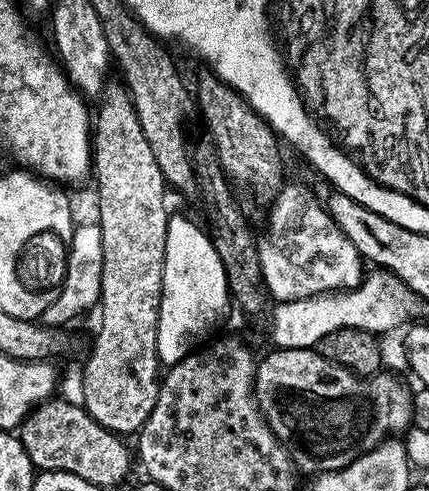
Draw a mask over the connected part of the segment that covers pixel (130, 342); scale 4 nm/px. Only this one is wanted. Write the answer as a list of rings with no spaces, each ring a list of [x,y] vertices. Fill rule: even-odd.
[[[118,81],[107,82],[106,86],[103,87],[100,98],[97,100],[98,103],[98,115],[96,111],[96,118],[92,123],[92,179],[98,182],[98,216],[96,216],[96,222],[100,229],[100,237],[102,238],[102,298],[100,300],[100,312],[102,311],[102,320],[98,323],[98,332],[94,335],[94,348],[90,351],[90,356],[86,359],[86,368],[82,371],[82,399],[80,398],[81,406],[85,407],[86,412],[89,413],[92,418],[96,420],[100,425],[104,425],[108,430],[117,433],[122,437],[130,437],[135,433],[142,430],[143,425],[148,421],[148,417],[152,413],[152,409],[156,405],[158,400],[158,388],[160,386],[160,364],[157,357],[157,317],[158,310],[160,309],[161,303],[161,281],[162,281],[162,270],[164,269],[165,263],[165,238],[168,234],[169,219],[172,216],[171,212],[166,211],[166,191],[168,192],[168,184],[165,177],[160,173],[160,165],[156,165],[156,157],[152,153],[152,149],[148,146],[148,140],[144,138],[144,129],[140,129],[140,117],[136,117],[136,109],[132,105],[130,100],[130,94],[126,92],[125,86]]]

